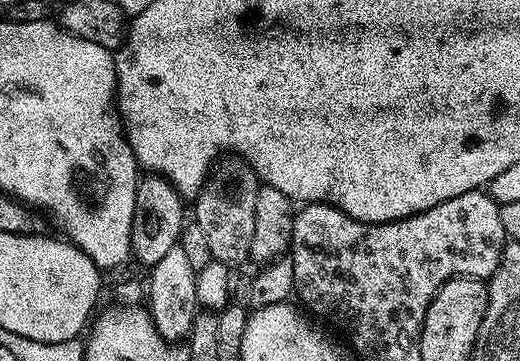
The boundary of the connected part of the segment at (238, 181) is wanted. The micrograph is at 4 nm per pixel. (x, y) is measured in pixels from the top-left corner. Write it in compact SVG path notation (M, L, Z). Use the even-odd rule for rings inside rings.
M242 160L231 161L235 162L220 161L212 169L207 181L203 183L203 189L194 199L193 205L195 205L194 221L205 231L212 259L216 262L223 262L228 268L235 268L238 262L248 261L251 258L253 226L257 224L257 192L260 183L257 181L255 171L246 162Z

